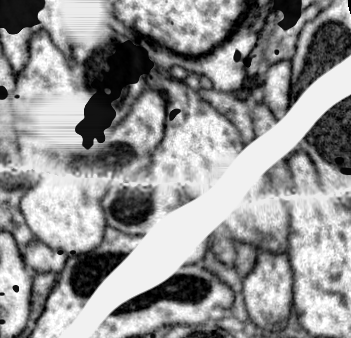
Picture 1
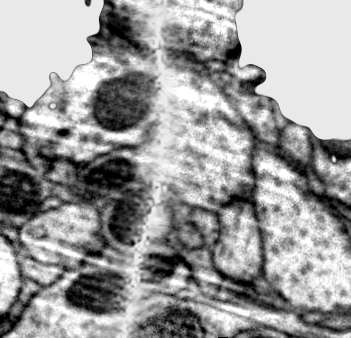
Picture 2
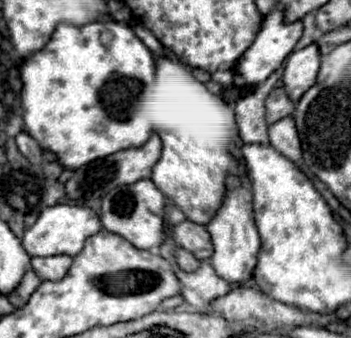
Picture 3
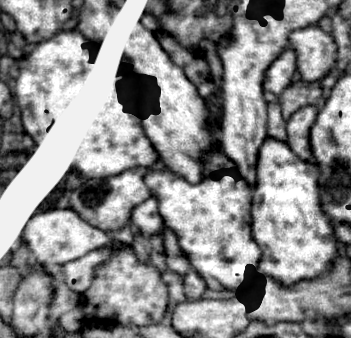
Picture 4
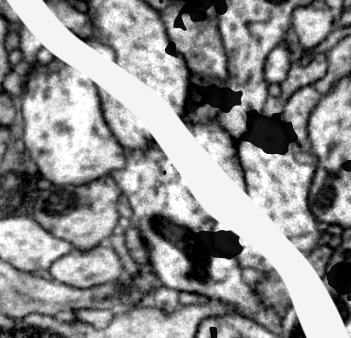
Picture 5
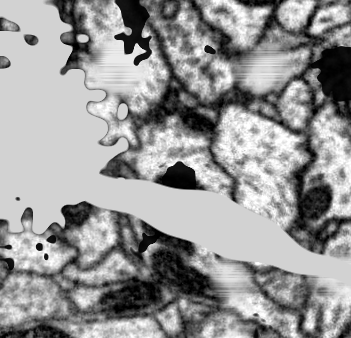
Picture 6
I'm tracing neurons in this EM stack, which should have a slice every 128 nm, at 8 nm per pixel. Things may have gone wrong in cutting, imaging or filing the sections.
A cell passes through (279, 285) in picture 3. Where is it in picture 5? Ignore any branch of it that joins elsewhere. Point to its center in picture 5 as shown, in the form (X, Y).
(277, 175)

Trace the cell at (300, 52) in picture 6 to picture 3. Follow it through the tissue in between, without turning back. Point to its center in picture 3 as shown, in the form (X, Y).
(278, 108)

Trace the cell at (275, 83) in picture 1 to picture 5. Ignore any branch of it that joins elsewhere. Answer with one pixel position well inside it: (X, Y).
(314, 23)

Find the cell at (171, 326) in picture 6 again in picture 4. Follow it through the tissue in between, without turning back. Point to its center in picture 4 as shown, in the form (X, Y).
(195, 286)

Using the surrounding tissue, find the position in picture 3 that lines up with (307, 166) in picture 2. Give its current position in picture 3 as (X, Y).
(303, 168)

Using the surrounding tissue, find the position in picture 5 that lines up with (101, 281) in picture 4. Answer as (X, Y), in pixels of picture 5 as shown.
(78, 288)

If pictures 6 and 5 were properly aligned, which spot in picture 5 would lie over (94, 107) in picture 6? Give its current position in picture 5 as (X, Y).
(77, 132)

